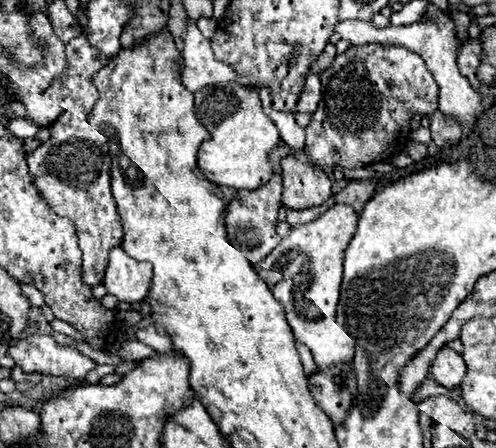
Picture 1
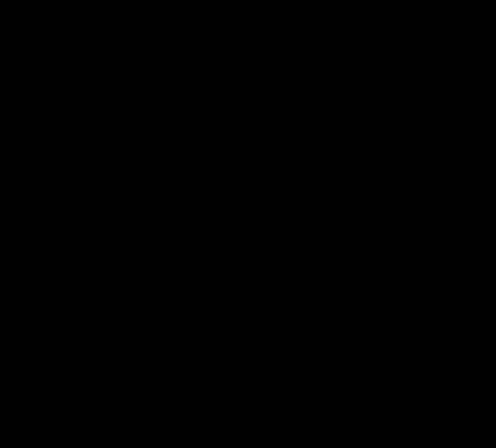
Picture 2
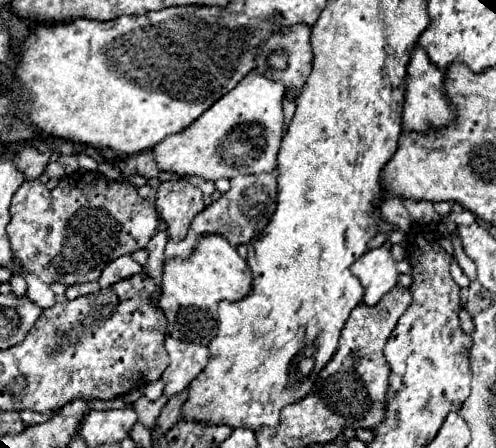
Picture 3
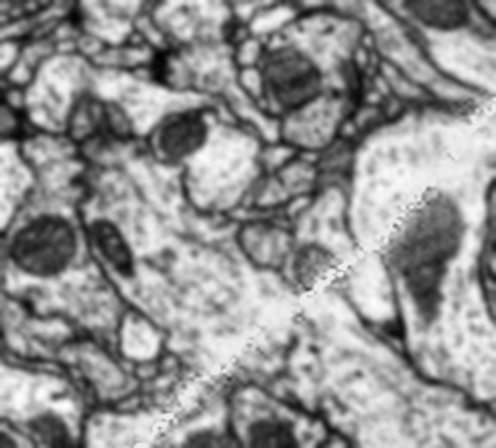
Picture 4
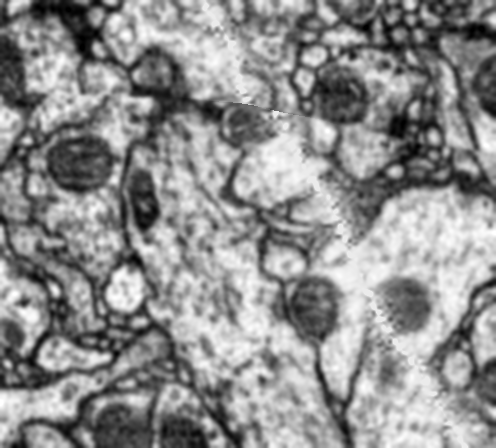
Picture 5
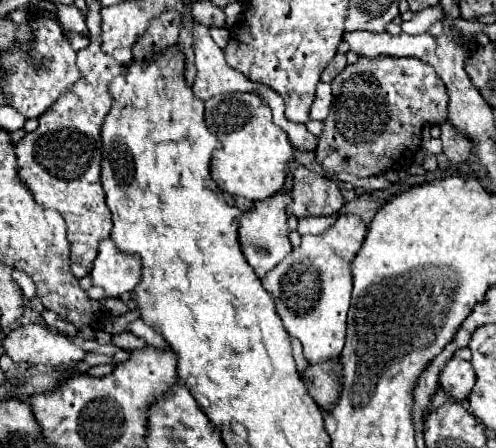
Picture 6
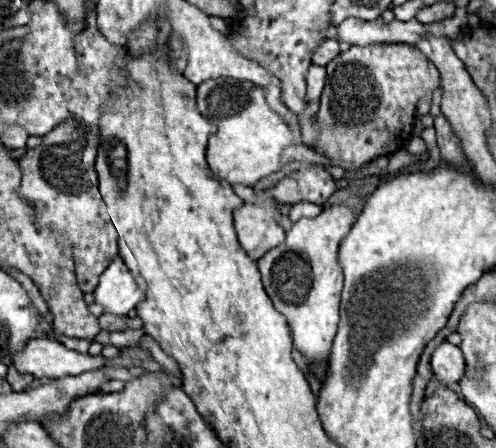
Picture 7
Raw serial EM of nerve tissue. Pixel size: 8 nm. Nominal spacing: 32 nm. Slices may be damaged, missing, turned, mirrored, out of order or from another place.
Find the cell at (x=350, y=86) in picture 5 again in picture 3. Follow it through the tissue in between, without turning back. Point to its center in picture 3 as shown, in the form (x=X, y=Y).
(x=71, y=233)

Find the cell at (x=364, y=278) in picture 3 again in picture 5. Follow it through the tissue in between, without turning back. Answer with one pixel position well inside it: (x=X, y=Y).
(x=128, y=289)

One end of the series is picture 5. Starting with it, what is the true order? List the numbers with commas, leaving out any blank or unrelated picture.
5, 4, 7, 6, 1, 3

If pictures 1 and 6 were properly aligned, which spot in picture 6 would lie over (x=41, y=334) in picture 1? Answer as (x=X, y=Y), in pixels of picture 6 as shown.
(x=31, y=325)

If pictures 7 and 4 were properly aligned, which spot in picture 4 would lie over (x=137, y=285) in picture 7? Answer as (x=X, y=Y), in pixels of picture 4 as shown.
(x=155, y=323)

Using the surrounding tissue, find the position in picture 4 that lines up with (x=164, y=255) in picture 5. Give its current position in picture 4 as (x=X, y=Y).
(x=159, y=292)

